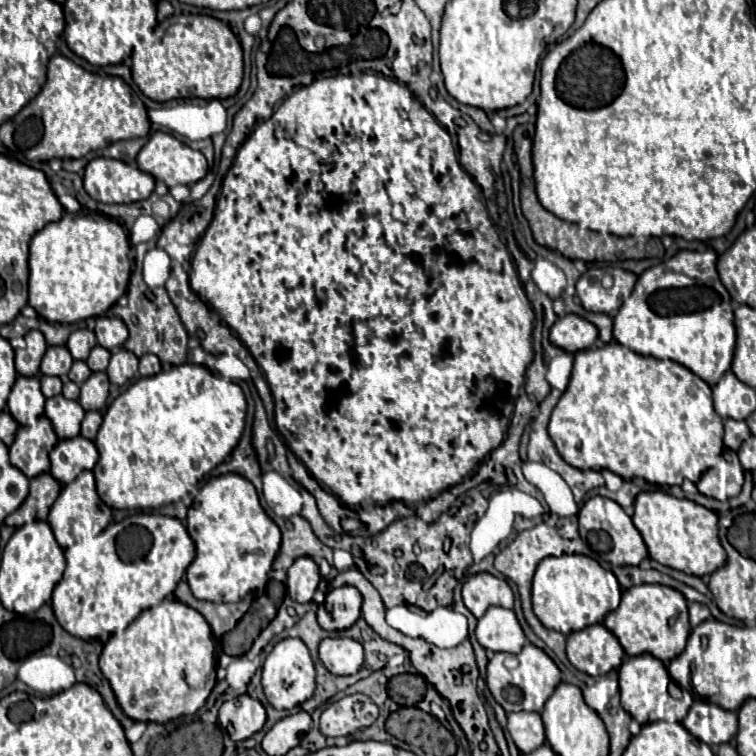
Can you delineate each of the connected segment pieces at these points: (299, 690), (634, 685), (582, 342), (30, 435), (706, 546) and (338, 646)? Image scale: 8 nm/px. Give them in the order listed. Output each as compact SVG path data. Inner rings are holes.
M286 638L274 646L274 650L268 654L262 666L262 687L268 702L276 710L292 710L294 706L304 704L316 687L316 671L312 664L312 658L308 654L308 648L300 638Z
M640 654L630 656L624 660L624 664L618 670L620 674L620 696L622 696L622 708L640 724L664 720L664 722L682 722L684 714L688 714L694 698L688 690L682 690L682 698L676 700L668 692L670 674L666 666L654 658L652 654Z
M566 314L556 320L556 324L550 330L550 342L568 354L576 354L580 350L588 350L598 338L596 326L592 326L588 320Z
M40 416L34 424L20 426L14 444L10 446L10 462L22 470L28 478L50 470L48 454L56 446L58 436L46 416Z
M642 492L634 502L634 526L642 534L650 558L674 570L706 576L726 562L726 552L718 538L716 512L692 500L678 500L666 492Z
M324 638L320 642L320 660L336 676L356 674L364 662L364 650L350 638Z

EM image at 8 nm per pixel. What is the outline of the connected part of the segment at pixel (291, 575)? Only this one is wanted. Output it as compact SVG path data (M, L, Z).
M298 558L288 570L288 580L286 580L288 596L294 602L310 602L318 588L318 582L320 582L320 572L316 562L312 558Z

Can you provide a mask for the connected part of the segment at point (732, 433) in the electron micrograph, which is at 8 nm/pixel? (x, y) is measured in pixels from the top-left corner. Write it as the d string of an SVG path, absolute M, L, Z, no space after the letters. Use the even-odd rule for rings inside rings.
M724 420L724 444L730 448L730 450L738 450L740 444L744 440L748 440L752 434L746 426L746 422L742 420Z

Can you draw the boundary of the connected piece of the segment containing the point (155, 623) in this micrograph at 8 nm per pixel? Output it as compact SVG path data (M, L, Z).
M168 598L156 608L144 610L124 632L114 634L106 642L100 654L100 670L110 682L114 696L128 718L138 722L166 724L172 718L194 714L210 696L216 684L216 660L212 640L212 630L200 612L184 606L174 598Z

